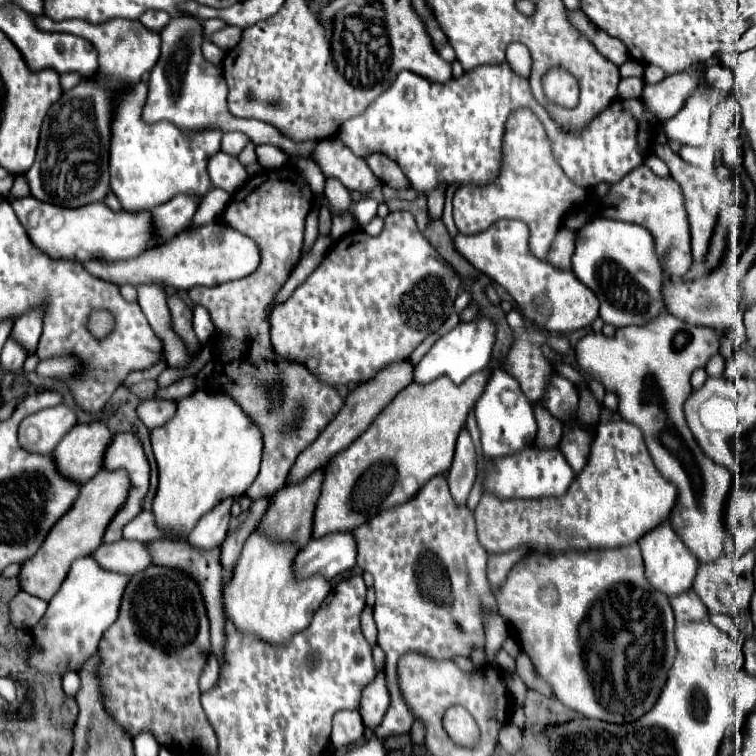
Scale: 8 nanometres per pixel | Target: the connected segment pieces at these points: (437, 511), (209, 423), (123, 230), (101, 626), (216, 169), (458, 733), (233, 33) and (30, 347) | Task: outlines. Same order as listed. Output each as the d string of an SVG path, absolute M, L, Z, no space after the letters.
M442 475L430 479L410 501L402 503L400 507L390 507L370 517L354 531L354 535L358 541L358 567L374 577L374 619L378 627L378 645L386 655L384 673L390 693L390 707L374 733L388 739L392 735L408 733L414 723L396 683L396 663L402 653L418 651L440 659L454 659L458 655L470 657L474 647L484 647L482 615L486 611L498 613L498 605L486 579L486 551L478 543L474 517L464 505L456 505Z
M196 391L194 395L180 399L176 415L168 423L152 431L152 449L160 473L158 491L152 503L156 523L166 531L174 531L174 535L178 537L186 537L194 529L194 523L198 523L198 519L222 499L230 495L242 497L258 475L262 447L264 445L260 427L250 417L246 417L242 407L234 403L230 395L220 395L214 391Z
M22 197L22 199L8 199L14 213L18 215L20 223L26 227L30 239L38 249L48 253L50 257L58 259L106 259L106 261L126 261L134 259L140 253L154 249L156 243L156 231L154 231L154 219L150 211L112 211L106 207L106 203L90 203L86 207L78 209L66 209L56 207L50 203L42 203L38 199Z
M94 557L76 559L64 579L58 595L50 599L42 621L32 629L36 647L30 649L28 665L42 673L78 671L82 663L98 651L102 633L118 619L122 595L130 583L130 575L114 573L100 567Z
M222 151L218 155L214 155L214 159L210 159L208 173L210 173L212 187L224 189L228 193L236 193L244 185L242 163L236 157L226 155Z
M450 707L443 717L443 727L454 743L474 747L478 743L478 727L464 708Z
M226 25L222 31L216 31L210 35L210 41L224 51L234 49L240 43L240 39L242 39L242 29L234 25Z
M38 305L34 309L28 309L24 315L20 315L14 323L12 337L18 339L18 343L22 343L22 347L26 347L28 353L36 351L42 333L42 319L44 319L44 307Z

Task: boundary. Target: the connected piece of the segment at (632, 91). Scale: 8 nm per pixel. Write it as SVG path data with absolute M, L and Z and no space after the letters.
M628 77L628 79L620 79L618 83L618 97L620 99L638 99L642 95L642 81L636 77Z

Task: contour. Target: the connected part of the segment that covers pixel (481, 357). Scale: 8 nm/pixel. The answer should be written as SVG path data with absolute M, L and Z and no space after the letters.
M478 317L478 319L466 321L466 323L462 321L450 333L446 333L442 339L438 339L432 345L432 349L422 357L422 361L414 369L414 381L416 383L430 383L442 375L446 375L452 383L460 385L472 373L478 373L488 367L494 341L496 341L496 323L492 319Z

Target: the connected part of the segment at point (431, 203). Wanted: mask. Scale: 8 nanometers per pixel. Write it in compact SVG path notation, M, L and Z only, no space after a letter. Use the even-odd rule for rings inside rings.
M442 187L432 189L426 197L428 197L428 215L432 219L440 219L442 217L442 209L444 209L444 191Z

